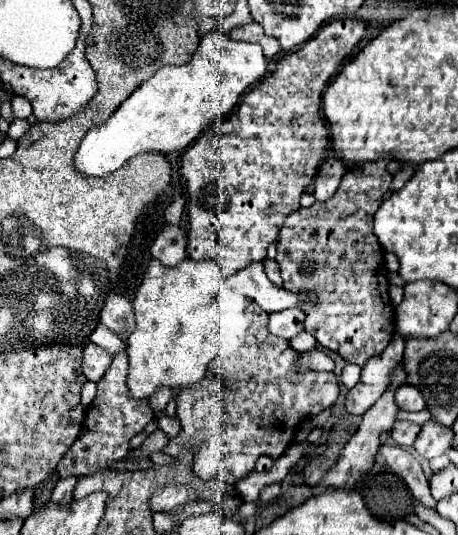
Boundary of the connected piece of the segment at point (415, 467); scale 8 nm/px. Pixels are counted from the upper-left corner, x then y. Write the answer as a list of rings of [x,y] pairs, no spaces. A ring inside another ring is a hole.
[[[381,446],[379,452],[387,458],[387,466],[407,482],[415,500],[419,500],[425,508],[433,510],[437,502],[429,492],[429,482],[425,478],[425,472],[419,460],[401,446]]]

